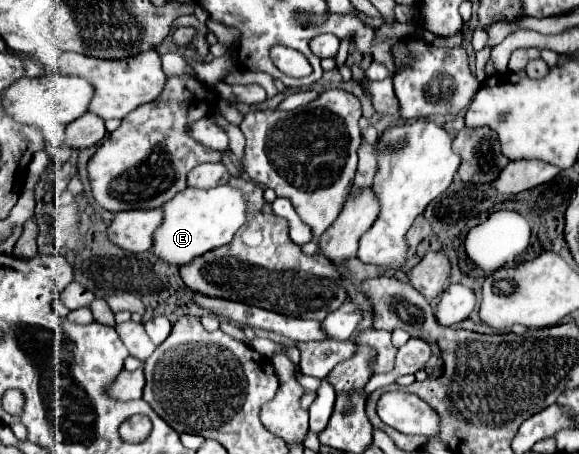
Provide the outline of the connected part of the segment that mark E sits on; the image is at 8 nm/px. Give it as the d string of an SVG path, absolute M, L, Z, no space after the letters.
M231 184L215 186L209 190L189 186L183 192L179 192L173 200L169 200L163 206L163 210L165 218L155 232L153 252L169 264L185 264L195 256L225 246L233 240L235 232L245 224L247 198L241 188L235 188Z

